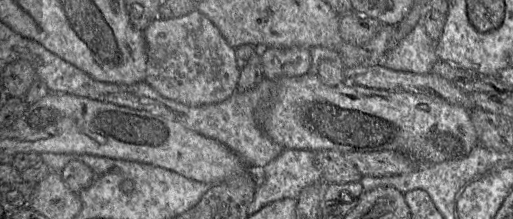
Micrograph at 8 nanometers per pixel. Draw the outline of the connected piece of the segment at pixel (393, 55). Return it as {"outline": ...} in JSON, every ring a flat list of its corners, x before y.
{"outline":[[418,22,413,30,400,41,384,59,388,69,415,74,431,72,439,59,435,42,429,38,422,23]]}

